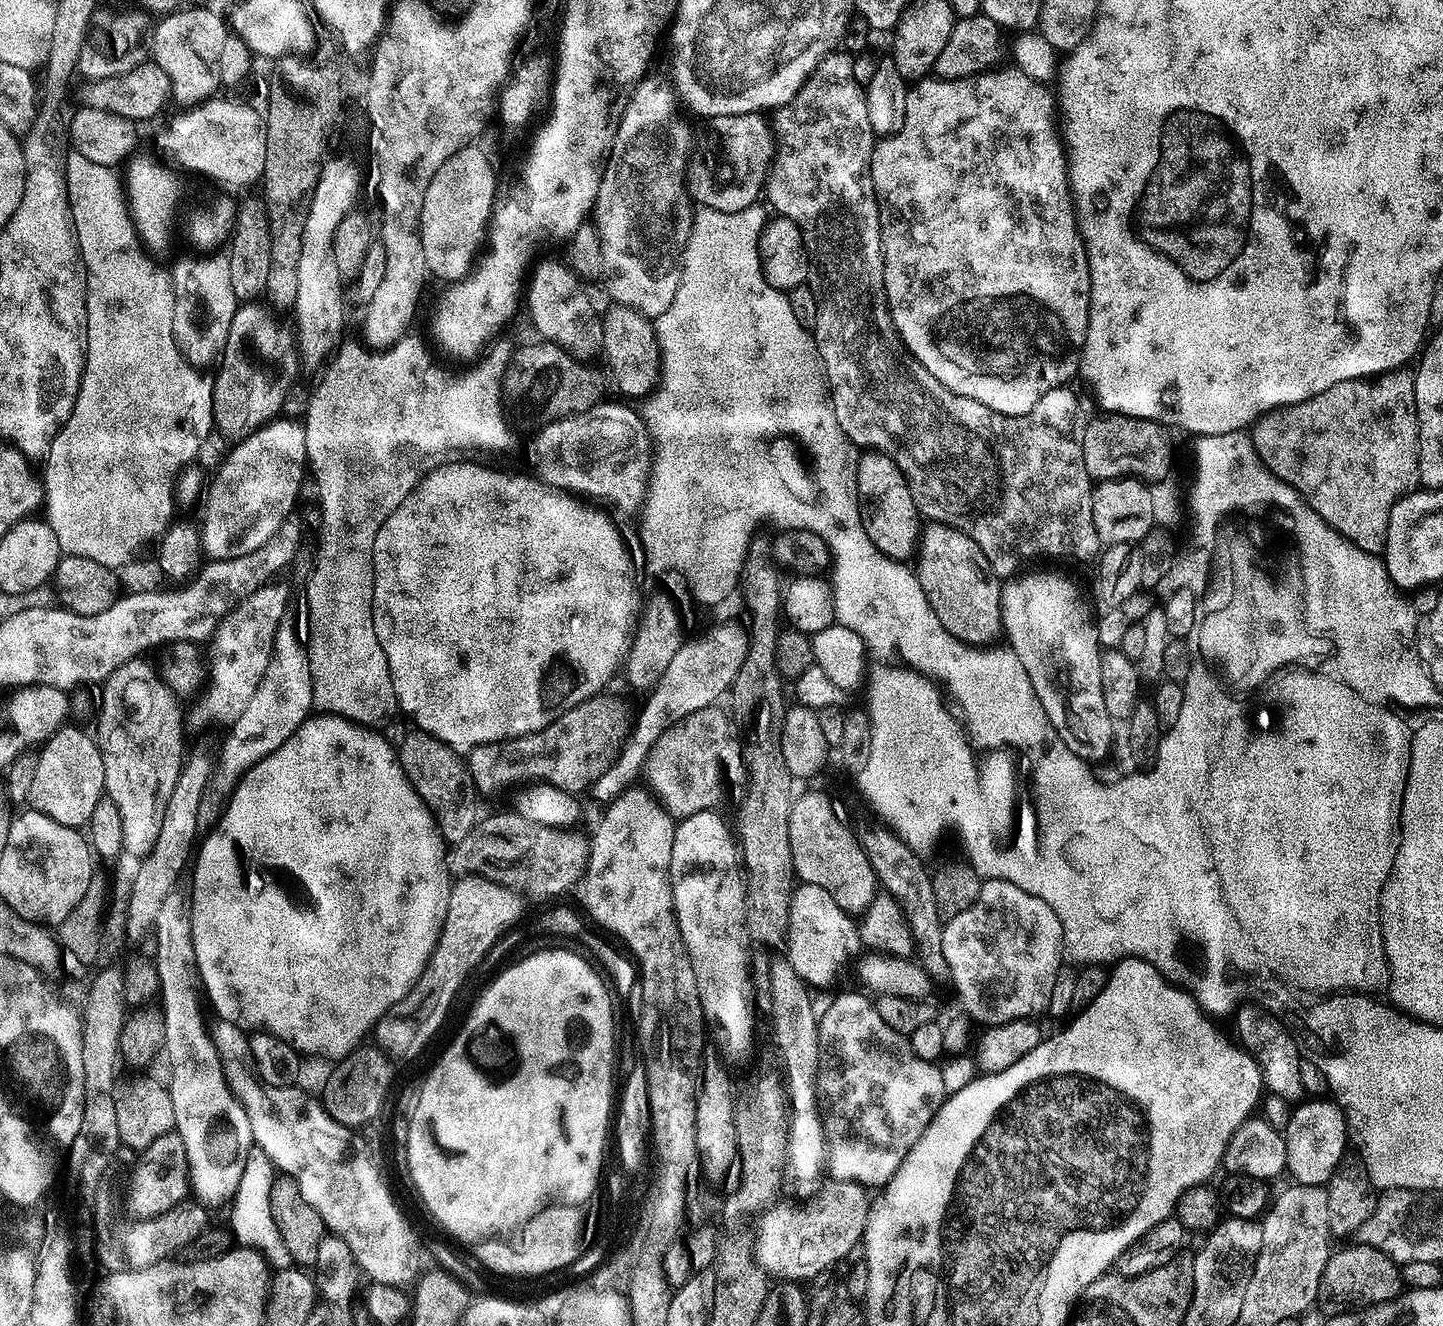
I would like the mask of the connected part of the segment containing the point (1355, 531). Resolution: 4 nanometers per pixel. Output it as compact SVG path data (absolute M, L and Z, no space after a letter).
M1388 370L1375 378L1365 378L1363 380L1344 379L1334 386L1330 386L1330 390L1322 390L1322 394L1314 394L1310 398L1306 398L1306 402L1287 404L1284 408L1275 408L1272 412L1265 412L1250 428L1252 445L1265 467L1273 472L1279 480L1288 484L1291 491L1297 492L1304 499L1304 503L1309 504L1338 535L1344 536L1349 543L1356 544L1364 552L1376 554L1383 549L1390 510L1403 496L1407 496L1409 492L1413 491L1418 484L1420 475L1420 453L1418 451L1420 429L1416 427L1415 381L1415 375L1408 370Z

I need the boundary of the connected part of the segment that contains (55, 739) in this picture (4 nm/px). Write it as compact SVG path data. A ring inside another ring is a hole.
M65 726L44 741L36 756L34 783L27 799L35 811L54 818L62 826L83 829L94 806L105 796L102 754L89 733L87 736L80 728Z

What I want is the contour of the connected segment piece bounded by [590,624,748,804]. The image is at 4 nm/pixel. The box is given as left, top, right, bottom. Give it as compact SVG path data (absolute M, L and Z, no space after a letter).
M728 624L724 628L720 626L714 627L704 638L700 638L690 644L684 642L680 645L678 653L674 654L670 660L670 665L666 666L663 671L662 678L655 685L654 689L647 697L648 702L644 709L640 712L640 717L635 717L633 728L630 732L630 737L624 742L621 747L619 756L612 764L609 770L606 770L602 777L595 780L590 789L591 796L593 795L601 804L609 804L612 800L625 792L628 787L631 787L637 780L639 774L645 769L649 752L656 744L658 738L662 736L666 729L671 728L678 721L685 720L690 714L697 713L698 710L713 707L720 702L720 698L724 697L731 691L734 678L738 676L738 671L742 668L742 662L745 661L746 650L748 649L747 631L740 625Z

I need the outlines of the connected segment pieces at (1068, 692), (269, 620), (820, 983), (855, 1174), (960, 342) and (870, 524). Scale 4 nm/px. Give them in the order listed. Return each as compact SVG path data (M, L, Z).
M1028 572L1021 580L1016 579L1009 579L1000 590L1002 632L1006 640L1008 636L1007 647L1014 650L1018 662L1022 662L1022 670L1026 670L1030 686L1034 686L1034 694L1038 694L1038 702L1042 702L1042 710L1046 710L1046 718L1054 726L1058 738L1062 738L1068 749L1079 753L1083 760L1104 760L1112 748L1114 721L1110 714L1106 714L1106 701L1102 699L1102 647L1096 633L1094 615L1076 589L1075 582L1056 572Z
M269 582L257 589L219 623L214 639L211 641L210 679L206 684L208 701L204 704L204 716L217 720L223 726L230 726L246 710L246 702L254 698L266 666L272 663L275 634L279 620L288 608L288 588L284 584Z
M797 883L792 889L786 945L786 962L794 966L794 974L816 988L828 988L840 976L840 971L862 951L857 921L822 890L822 886Z
M844 992L832 1000L832 1005L818 1016L820 1025L820 1068L816 1072L816 1101L820 1104L820 1119L824 1122L824 1139L826 1141L826 1168L833 1180L850 1180L863 1185L865 1189L879 1189L887 1185L888 1181L896 1175L900 1164L906 1158L906 1154L918 1142L918 1138L926 1130L929 1122L936 1117L936 1112L946 1099L946 1093L942 1082L941 1069L931 1060L918 1058L911 1043L906 1039L905 1033L896 1032L886 1022L882 1022L882 1014L878 1014L875 1003L867 1000L860 992Z
M1000 71L977 72L974 76L959 78L921 79L915 85L917 88L905 98L904 108L902 104L902 119L898 127L875 141L870 165L870 188L872 192L880 188L880 195L875 198L884 200L884 212L880 215L880 241L884 252L884 299L888 305L891 327L896 327L897 334L904 339L913 358L942 387L949 388L947 391L951 395L982 402L982 406L990 406L990 410L998 414L1028 416L1035 413L1036 404L1044 394L1071 385L1071 380L1081 371L1092 301L1092 271L1088 265L1088 250L1080 234L1074 196L1070 191L1066 145L1058 127L1058 108L1053 93L1051 96L1041 81L1031 80L1024 72Z
M867 451L856 464L856 485L862 499L862 515L864 529L869 538L878 546L883 556L892 560L908 562L918 548L922 535L922 520L916 510L916 503L910 494L910 486L906 478L898 470L898 466L875 451Z

